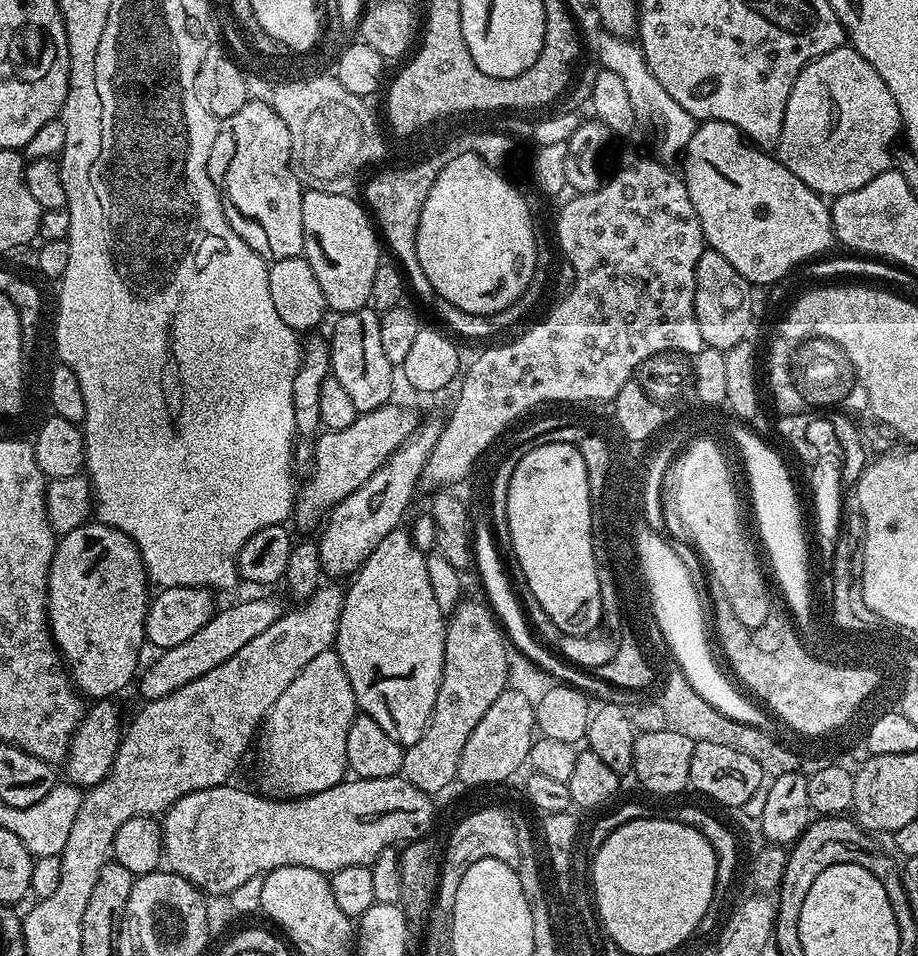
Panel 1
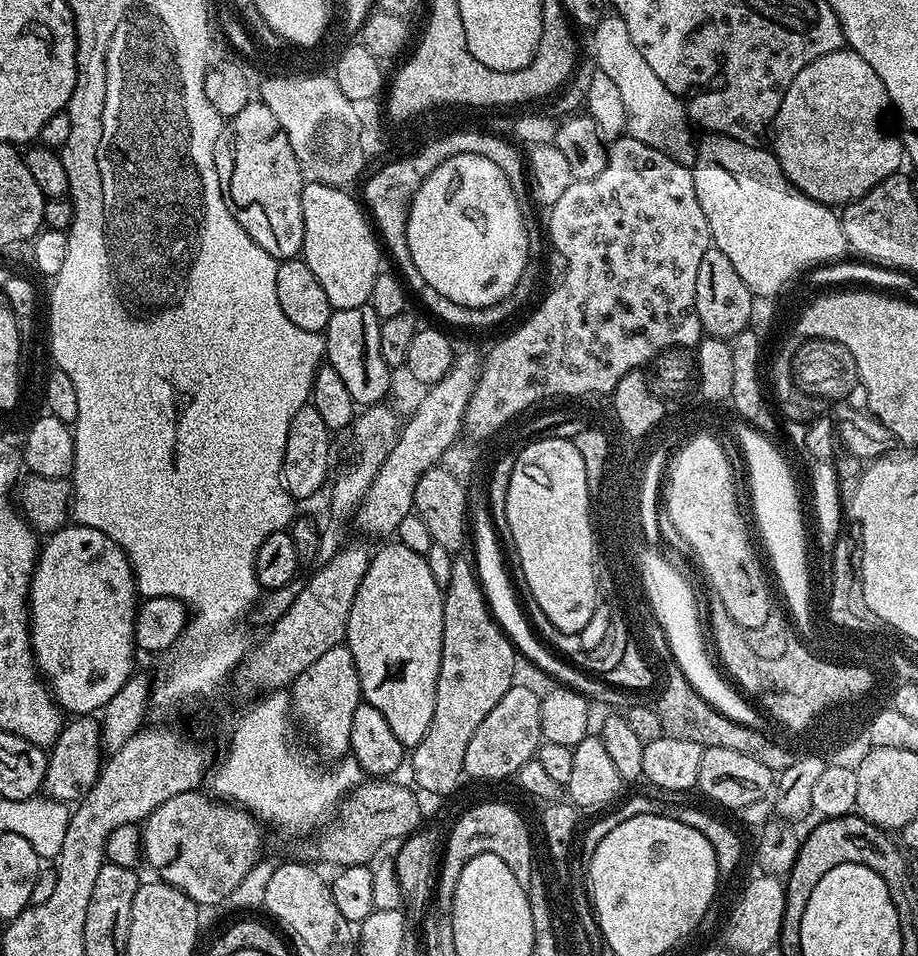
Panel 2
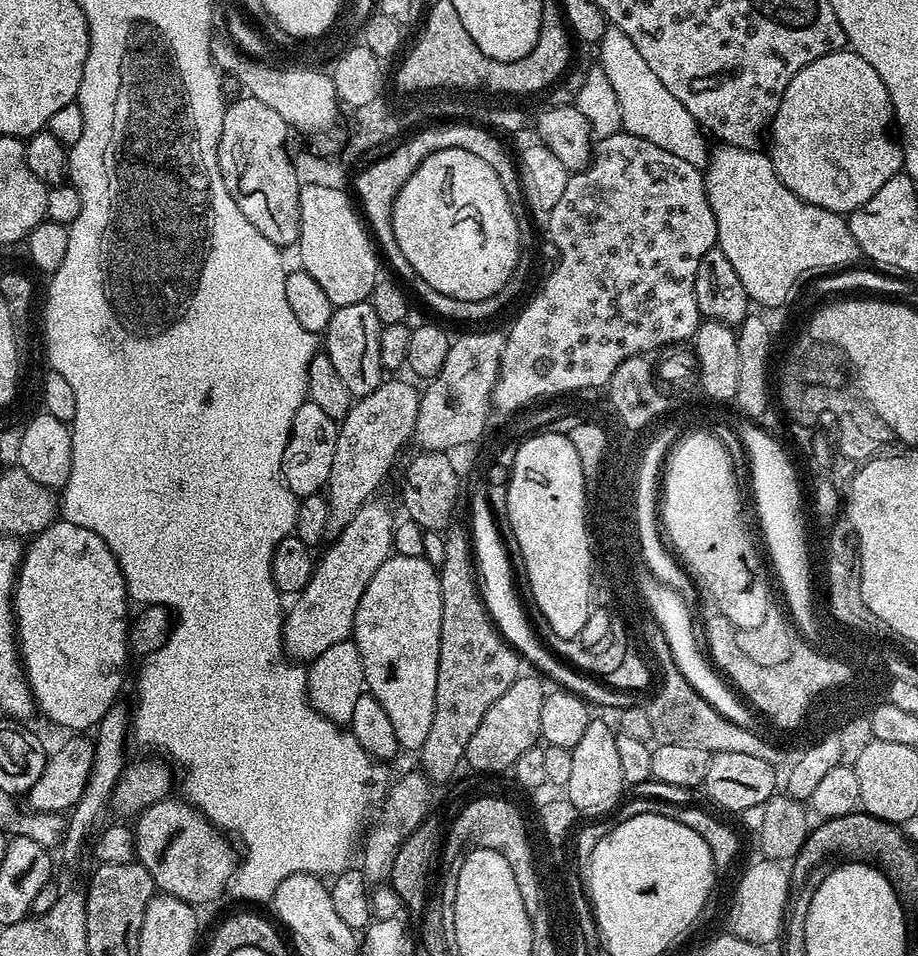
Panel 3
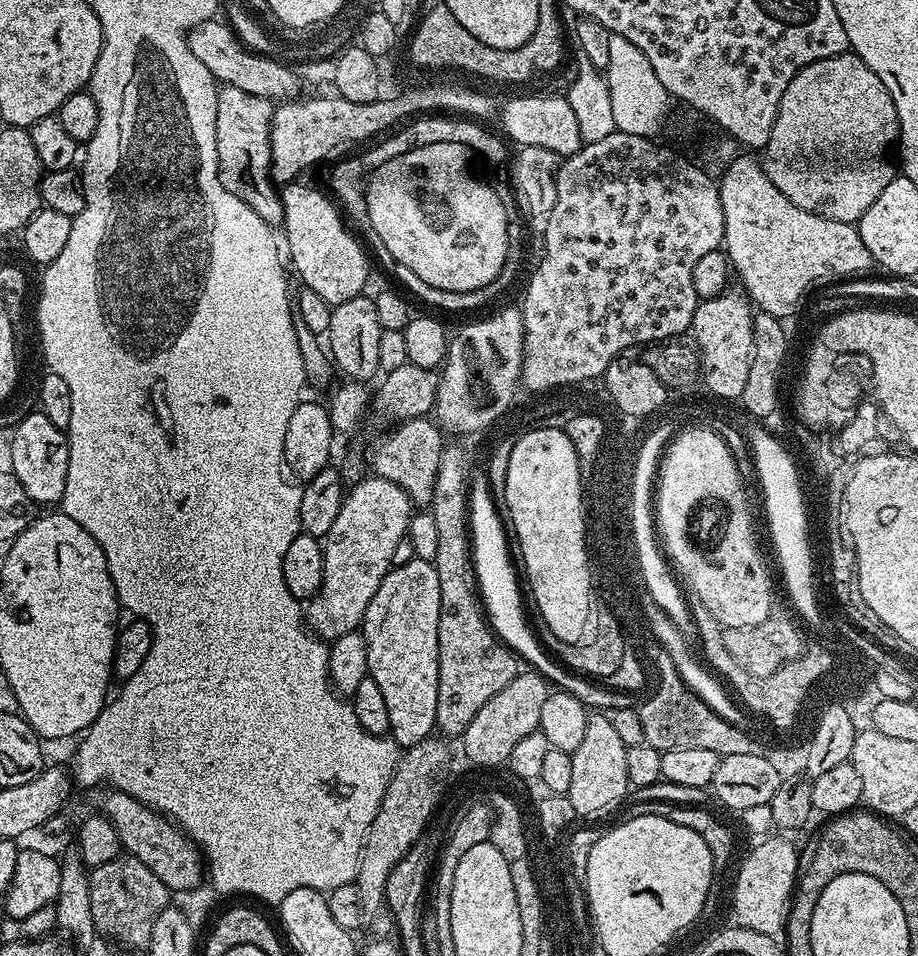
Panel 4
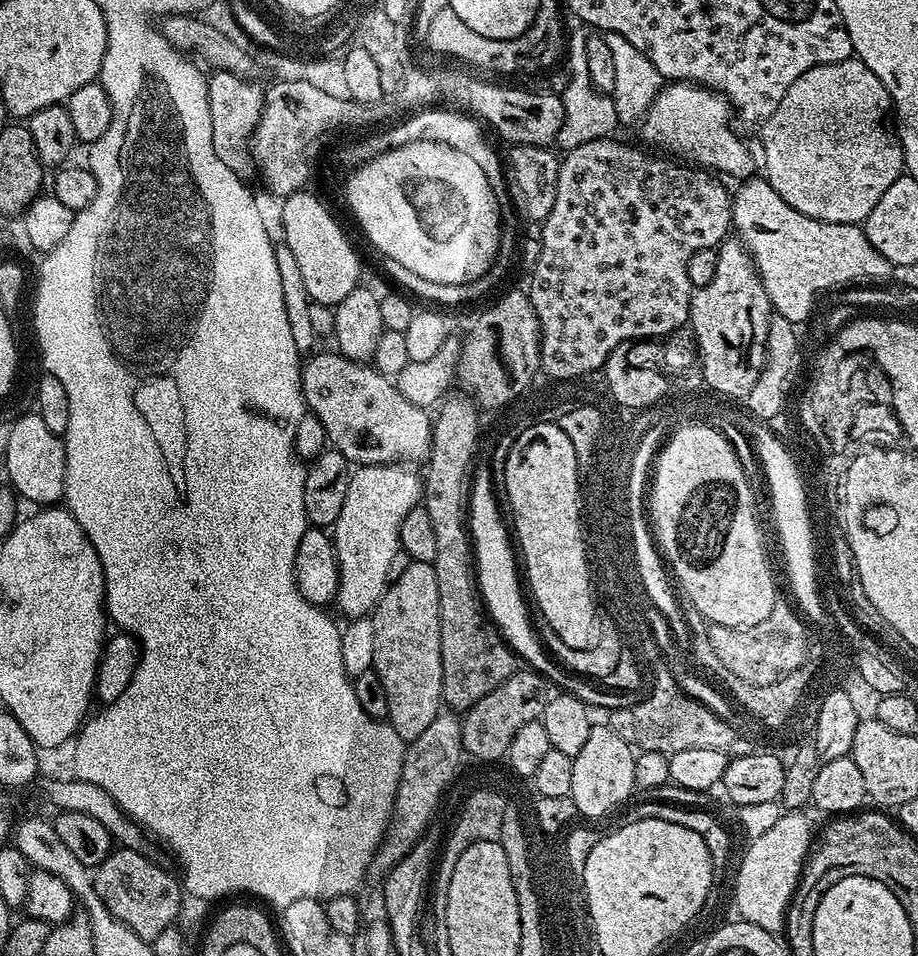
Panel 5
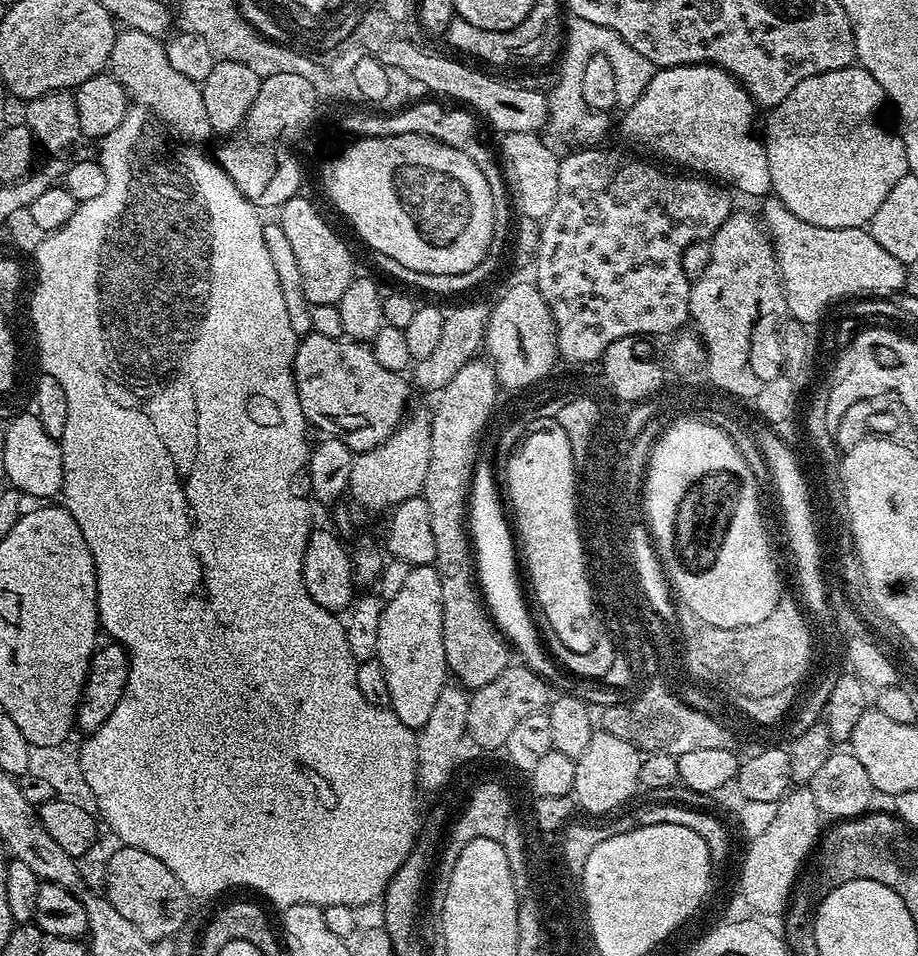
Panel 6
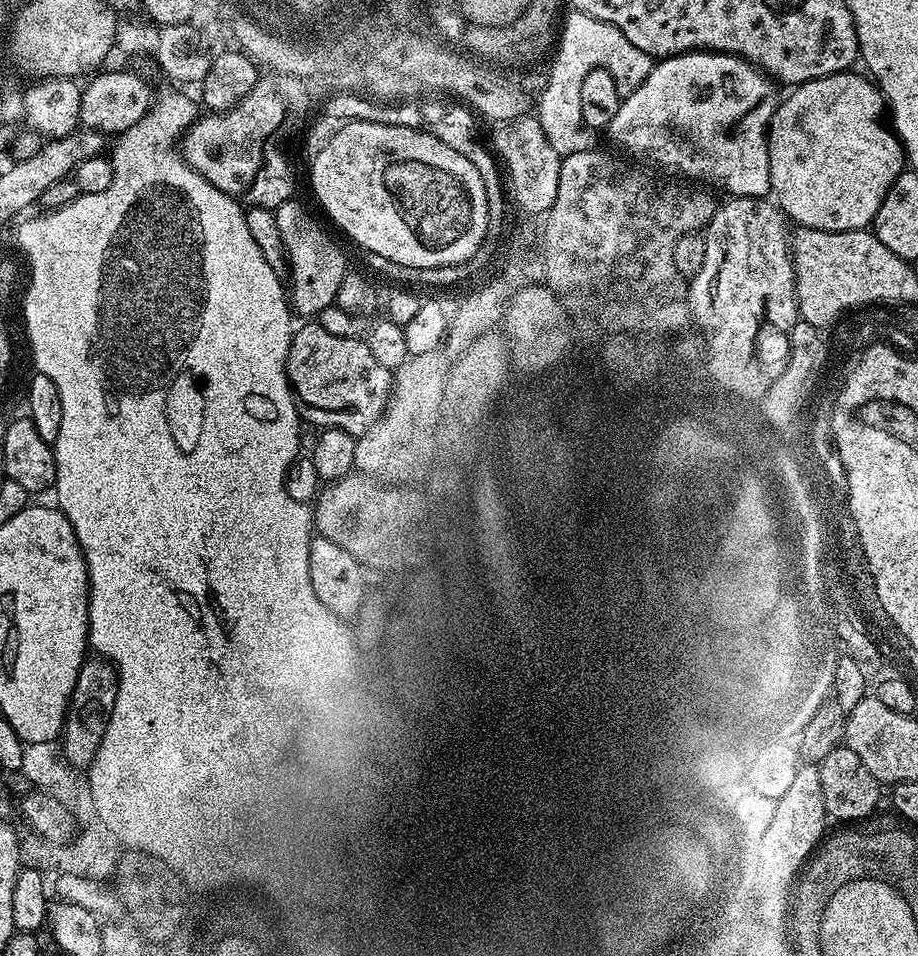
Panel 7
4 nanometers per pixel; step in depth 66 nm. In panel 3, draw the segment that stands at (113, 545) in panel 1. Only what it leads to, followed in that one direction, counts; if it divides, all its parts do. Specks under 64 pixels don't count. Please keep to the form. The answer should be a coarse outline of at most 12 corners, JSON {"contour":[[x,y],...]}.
{"contour":[[57,519],[12,593],[36,707],[95,729],[121,695],[128,587]]}

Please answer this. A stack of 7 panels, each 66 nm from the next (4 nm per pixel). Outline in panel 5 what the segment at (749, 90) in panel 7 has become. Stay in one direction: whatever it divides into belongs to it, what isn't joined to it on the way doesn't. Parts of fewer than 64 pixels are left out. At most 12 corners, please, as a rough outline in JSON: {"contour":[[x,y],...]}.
{"contour":[[668,82],[639,121],[645,145],[725,177],[753,175],[734,109]]}

